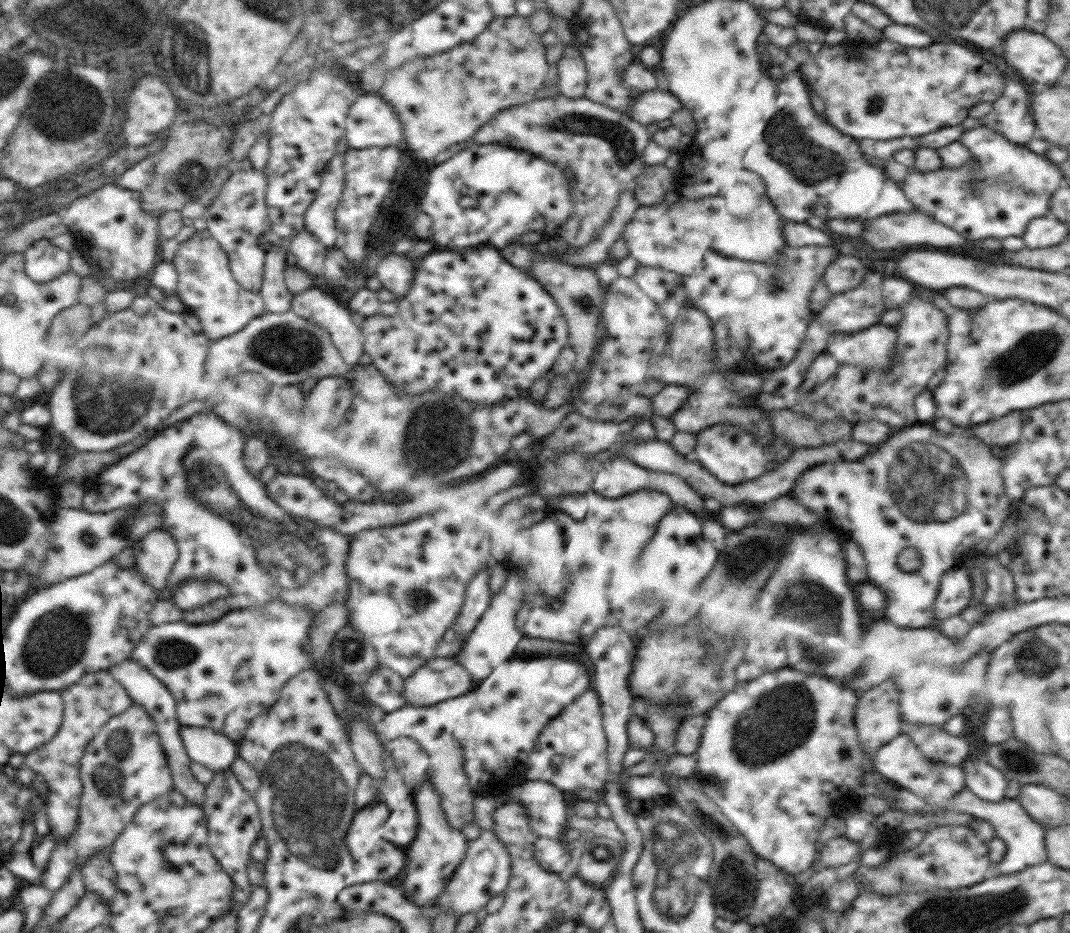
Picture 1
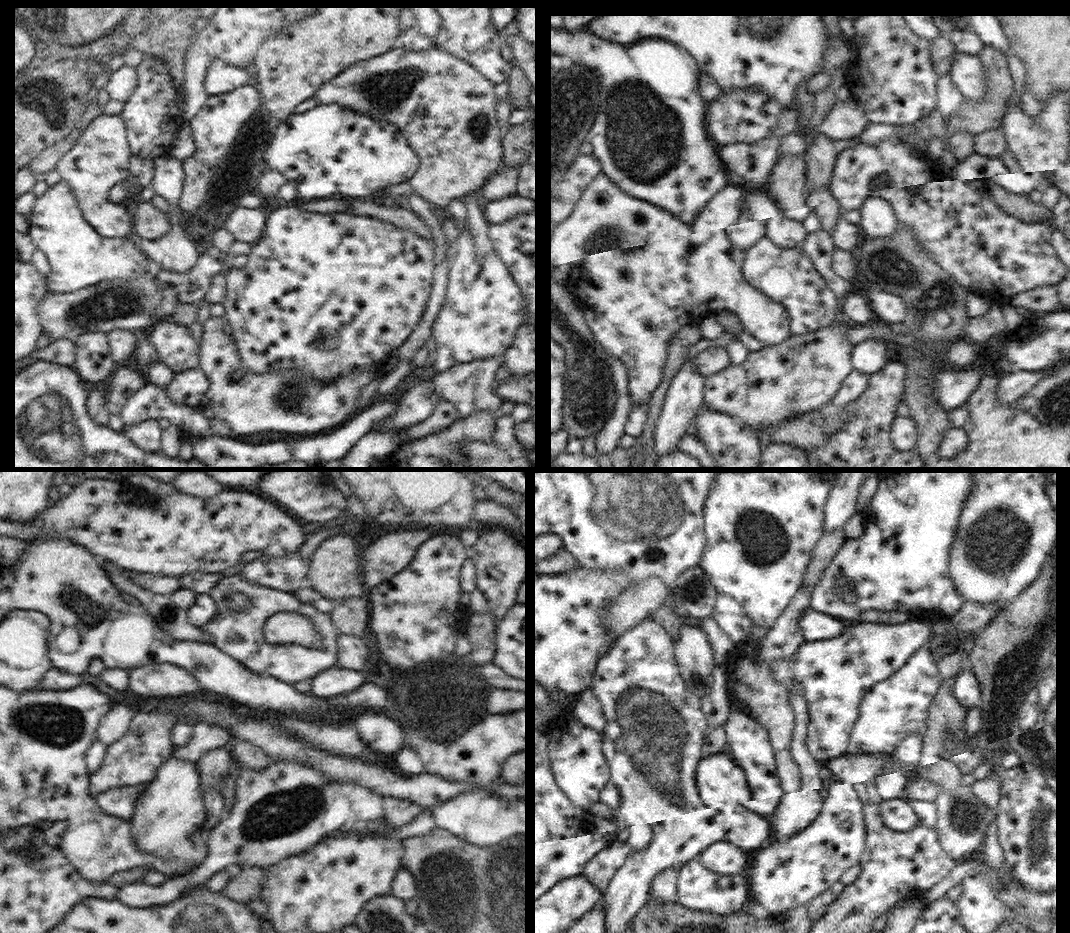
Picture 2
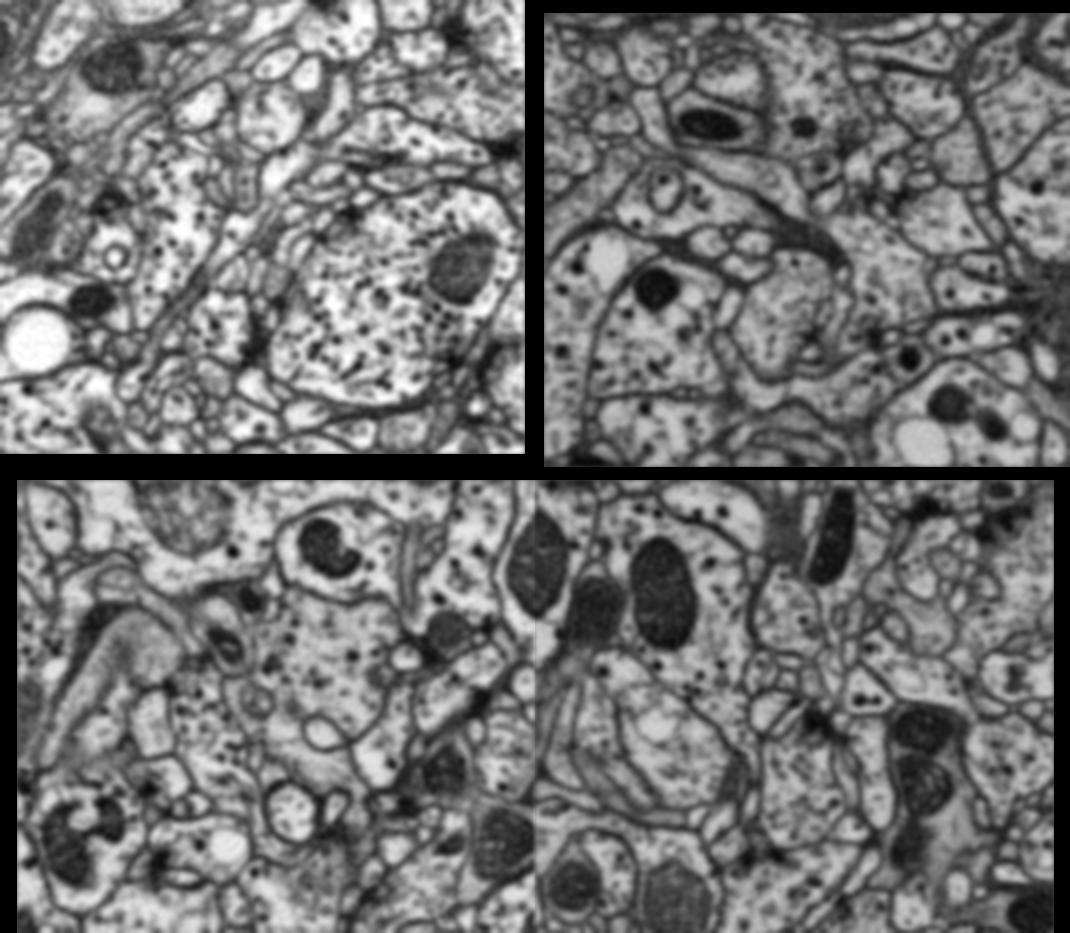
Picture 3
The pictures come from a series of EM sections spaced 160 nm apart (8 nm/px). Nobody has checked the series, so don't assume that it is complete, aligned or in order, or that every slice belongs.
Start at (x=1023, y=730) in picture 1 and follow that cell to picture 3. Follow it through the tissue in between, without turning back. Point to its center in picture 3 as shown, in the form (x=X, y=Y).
(x=865, y=695)

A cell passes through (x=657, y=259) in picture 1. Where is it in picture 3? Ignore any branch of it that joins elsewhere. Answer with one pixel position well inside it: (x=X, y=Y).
(x=666, y=187)

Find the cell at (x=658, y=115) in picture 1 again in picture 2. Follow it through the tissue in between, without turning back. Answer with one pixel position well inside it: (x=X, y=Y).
(x=174, y=535)

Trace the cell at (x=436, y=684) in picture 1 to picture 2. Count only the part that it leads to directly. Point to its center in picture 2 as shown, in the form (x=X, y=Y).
(x=817, y=626)

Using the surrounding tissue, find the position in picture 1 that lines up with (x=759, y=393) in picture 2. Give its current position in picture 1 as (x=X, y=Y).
(x=902, y=885)

